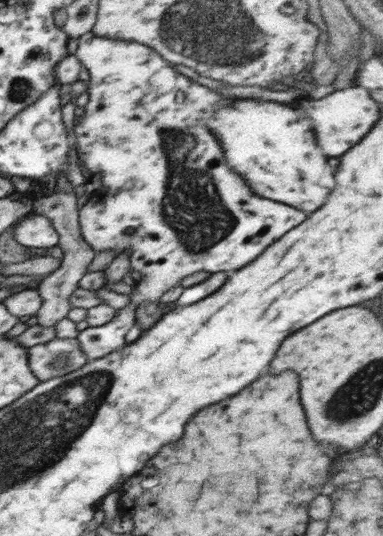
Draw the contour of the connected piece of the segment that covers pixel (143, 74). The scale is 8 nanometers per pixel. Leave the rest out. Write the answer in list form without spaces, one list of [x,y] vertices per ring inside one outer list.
[[[87,32],[78,39],[79,48],[75,52],[76,57],[82,62],[82,65],[89,72],[89,80],[87,81],[87,91],[89,101],[84,106],[85,113],[74,120],[74,127],[71,130],[70,136],[74,147],[77,150],[80,166],[87,168],[92,175],[95,173],[101,174],[102,186],[87,200],[85,205],[81,206],[78,212],[78,221],[80,224],[80,233],[83,240],[92,246],[96,252],[103,250],[115,250],[119,253],[125,250],[130,250],[130,268],[141,273],[141,281],[136,283],[135,289],[130,294],[130,303],[127,306],[118,306],[114,317],[103,326],[87,327],[78,333],[76,339],[81,345],[81,350],[89,359],[101,358],[119,348],[125,341],[125,334],[129,332],[132,326],[135,326],[135,310],[139,304],[143,302],[159,302],[159,298],[171,290],[173,286],[182,284],[183,278],[191,276],[196,272],[204,270],[206,273],[227,272],[227,270],[239,270],[243,266],[247,266],[249,262],[253,262],[267,246],[271,246],[275,240],[279,240],[283,234],[287,234],[291,228],[299,226],[307,214],[285,206],[280,202],[271,202],[265,200],[261,196],[255,196],[251,192],[250,186],[247,185],[245,179],[239,176],[230,166],[225,164],[224,154],[220,142],[216,136],[208,129],[206,120],[219,109],[231,106],[236,100],[235,98],[221,98],[217,96],[213,90],[205,88],[205,86],[193,82],[189,77],[179,73],[171,62],[167,62],[161,55],[153,49],[139,43],[131,41],[115,41],[105,37],[97,37],[95,32]]]

